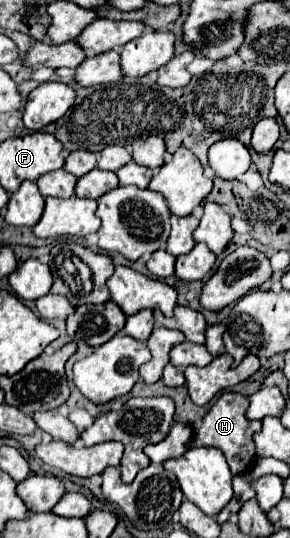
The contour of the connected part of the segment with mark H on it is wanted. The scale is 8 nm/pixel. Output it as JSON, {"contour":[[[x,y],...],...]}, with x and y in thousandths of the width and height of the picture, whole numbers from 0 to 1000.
{"contour":[[[807,727],[766,730],[752,738],[752,745],[724,757],[724,764],[697,775],[697,783],[683,790],[669,790],[669,816],[655,820],[655,831],[690,831],[690,827],[697,831],[752,831],[779,846],[786,864],[807,883],[855,875],[883,849],[869,809],[903,797],[903,786],[848,779],[848,760],[855,760],[855,742],[841,734],[807,730]]]}

